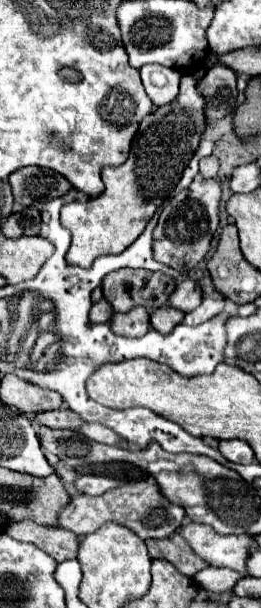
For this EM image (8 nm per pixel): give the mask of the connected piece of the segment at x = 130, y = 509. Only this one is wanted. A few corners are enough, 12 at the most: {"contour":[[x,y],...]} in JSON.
{"contour":[[156,481],[72,497],[58,527],[88,535],[108,521],[142,539],[182,527]]}

